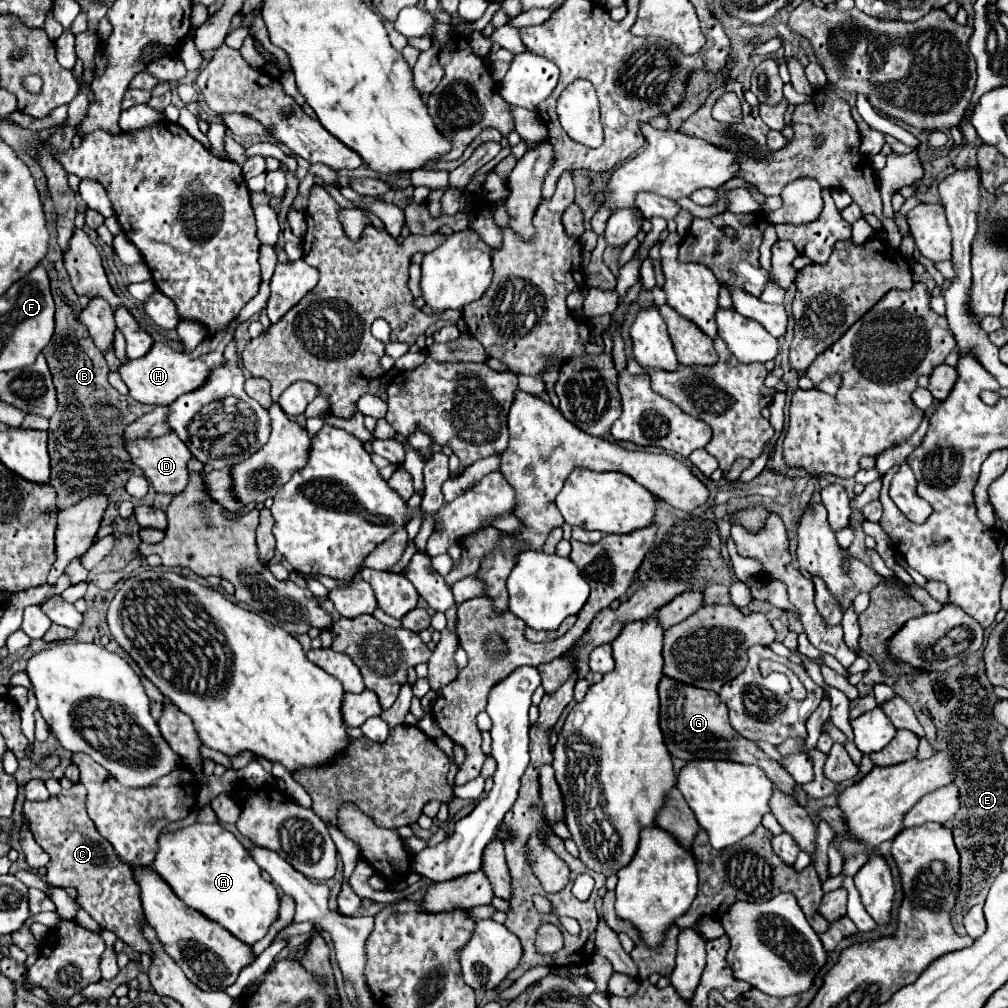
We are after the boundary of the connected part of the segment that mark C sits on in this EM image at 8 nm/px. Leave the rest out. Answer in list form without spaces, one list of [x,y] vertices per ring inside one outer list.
[[[75,784],[71,790],[63,790],[45,802],[25,802],[23,812],[35,842],[49,854],[47,884],[57,888],[75,888],[81,908],[105,930],[117,934],[127,946],[141,954],[149,954],[149,942],[141,936],[139,920],[143,906],[139,900],[139,884],[133,880],[133,872],[127,864],[121,864],[113,852],[113,846],[97,832],[85,810],[87,790],[83,784]]]

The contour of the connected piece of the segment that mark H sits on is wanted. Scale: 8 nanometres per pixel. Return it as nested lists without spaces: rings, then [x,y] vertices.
[[[261,246],[259,264],[263,268],[263,284],[261,284],[261,290],[259,294],[249,300],[243,310],[239,312],[239,316],[221,332],[209,336],[207,340],[203,340],[195,350],[191,352],[179,352],[179,350],[173,350],[169,348],[167,344],[153,344],[153,348],[149,350],[147,356],[139,358],[139,360],[129,360],[127,364],[123,364],[119,368],[119,374],[123,378],[123,382],[129,386],[129,394],[141,402],[141,404],[155,404],[155,406],[169,406],[171,402],[175,402],[181,394],[187,394],[187,392],[193,392],[197,388],[201,388],[205,382],[207,382],[207,376],[213,368],[219,368],[223,366],[227,360],[223,356],[225,352],[225,346],[233,340],[233,332],[239,324],[251,320],[257,312],[261,312],[265,308],[265,302],[269,300],[269,281],[271,280],[271,274],[275,271],[275,266],[277,266],[278,257],[273,250],[273,246]]]

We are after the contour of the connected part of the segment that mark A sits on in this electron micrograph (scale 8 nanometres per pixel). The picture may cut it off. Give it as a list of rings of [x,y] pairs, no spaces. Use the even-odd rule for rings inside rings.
[[[193,824],[173,834],[161,834],[153,870],[169,884],[179,900],[183,900],[189,908],[201,912],[205,918],[221,924],[245,944],[255,944],[257,940],[261,940],[267,934],[269,926],[277,920],[279,896],[275,886],[263,880],[261,868],[253,862],[247,848],[221,824]]]

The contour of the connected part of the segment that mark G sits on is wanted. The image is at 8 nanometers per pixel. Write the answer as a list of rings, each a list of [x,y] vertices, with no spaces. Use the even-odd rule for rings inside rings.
[[[667,676],[661,680],[659,686],[659,698],[661,698],[661,730],[665,736],[665,744],[671,756],[681,758],[685,762],[691,760],[731,760],[741,764],[755,764],[765,770],[765,774],[777,784],[777,788],[785,794],[797,800],[797,784],[791,778],[791,774],[771,760],[757,744],[745,740],[743,736],[737,736],[729,724],[727,708],[721,702],[717,692],[693,688],[687,684],[677,684],[675,680],[669,680]]]

